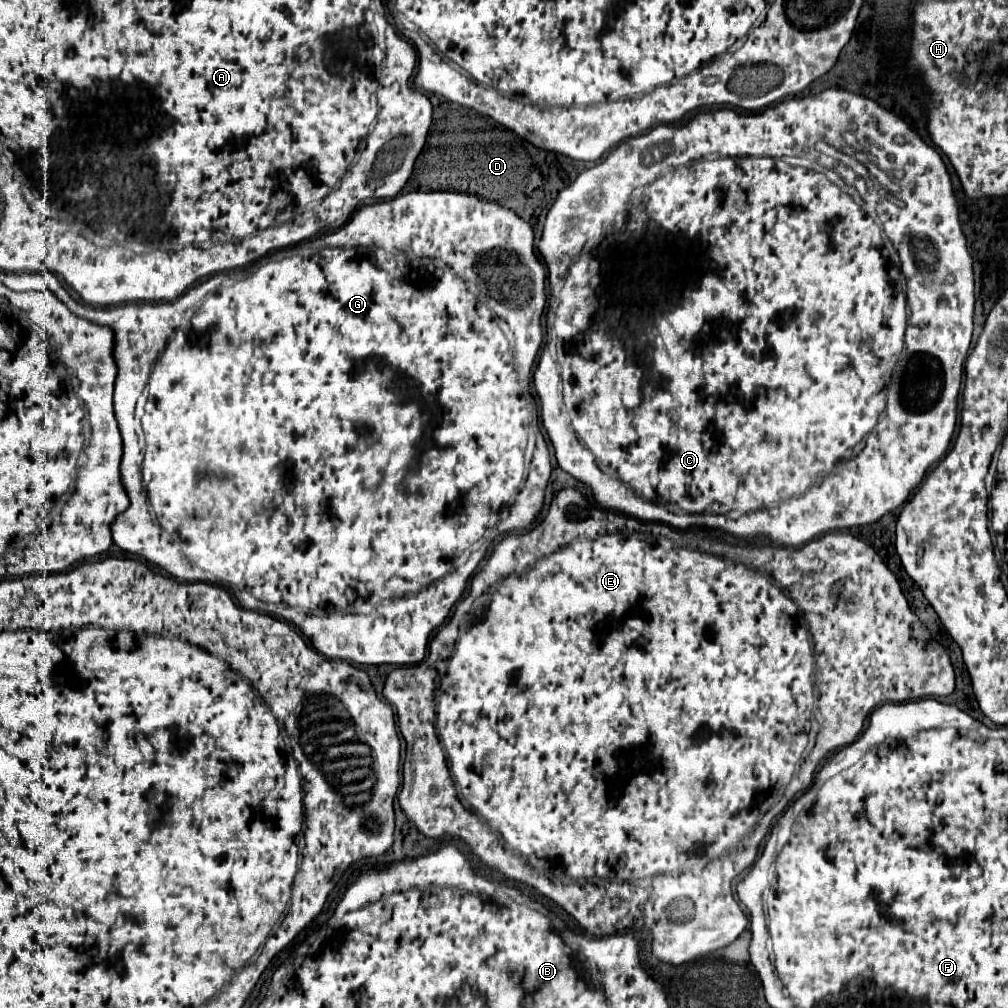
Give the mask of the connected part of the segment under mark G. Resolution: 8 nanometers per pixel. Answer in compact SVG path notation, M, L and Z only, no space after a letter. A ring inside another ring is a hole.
M413 191L413 192L410 192L410 193L407 193L407 195L397 195L397 197L395 197L395 199L389 199L389 201L377 201L377 203L373 203L373 205L365 205L365 207L363 207L363 209L359 209L359 211L357 211L357 213L355 213L355 217L353 217L353 219L351 219L351 221L349 221L349 223L347 223L347 225L343 225L343 227L341 227L341 229L337 229L337 231L333 231L333 233L327 233L327 235L321 235L321 237L317 237L317 239L311 239L311 241L305 241L305 243L301 243L301 245L297 245L297 253L293 253L293 251L279 251L279 253L271 253L271 255L269 255L269 257L265 257L265 259L261 259L261 261L257 261L257 263L253 263L253 265L251 265L251 267L247 267L247 269L239 269L239 271L231 271L231 273L221 273L221 275L215 275L215 277L211 277L211 279L207 279L207 281L205 281L205 283L199 283L199 285L197 285L197 287L193 287L193 289L189 289L189 291L187 291L187 293L185 293L185 295L181 295L181 297L179 297L179 299L175 299L175 301L171 301L171 303L123 303L123 305L111 305L111 307L101 307L101 309L97 309L97 307L91 307L91 305L83 305L83 303L79 303L79 301L75 301L75 299L73 299L73 297L71 297L71 295L69 295L69 293L67 293L67 307L69 307L69 309L71 309L71 311L73 311L73 313L75 313L75 315L79 315L79 317L83 317L83 319L89 319L89 321L93 321L93 323L99 323L99 325L107 325L107 327L111 327L111 329L113 329L113 331L115 331L115 361L117 361L117 367L119 367L119 375L117 375L117 381L115 381L115 399L113 399L113 403L115 403L115 417L117 417L117 421L119 421L119 429L121 429L121 437L123 437L123 459L121 459L121 481L123 481L123 487L125 487L125 491L127 491L127 495L129 495L129 501L131 501L131 505L129 505L129 509L127 509L127 511L125 511L125 513L121 513L121 515L119 515L119 517L117 517L117 519L115 519L115 521L113 521L113 525L111 525L111 531L113 531L113 541L115 541L115 543L117 543L117 545L119 545L119 547L121 547L121 549L123 549L123 551L127 551L127 553L131 553L131 555L135 555L135 557L139 557L139 559L143 559L143 561L147 561L147 563L149 563L149 565L153 565L153 567L157 567L157 569L161 569L161 571L163 571L163 573L165 573L165 575L169 575L169 577L173 577L173 579L177 579L177 581L187 581L187 583L191 583L191 581L205 581L205 582L209 582L209 583L211 583L211 584L216 584L216 585L218 585L218 586L221 586L221 587L224 587L224 588L227 588L227 589L231 589L231 593L235 593L235 599L237 599L237 601L239 601L239 605L241 605L241 607L245 607L245 609L257 609L257 611L263 611L263 613L271 613L271 615L273 615L273 617L279 617L279 619L285 619L285 621L289 621L289 623L293 623L293 625L295 625L295 627L297 627L297 629L301 629L301 633L303 633L303 635L307 635L307 637L309 637L309 641L311 641L311 643L313 643L313 647L315 647L315 649L317 649L317 651L319 651L319 653L321 653L321 655L325 655L325 657L327 657L327 659L343 659L343 661L351 661L351 663L357 663L357 665L383 665L383 663L391 663L391 665L415 665L415 663L421 663L421 661L423 661L423 657L425 657L425 651L427 651L427 641L429 641L429 635L431 635L431 631L433 631L433 629L437 629L437 627L439 627L439 625L443 625L443 623L445 623L445 619L447 619L447 617L449 617L449 613L451 613L451 607L453 607L453 605L455 605L455 603L457 603L457 599L459 599L459 597L461 597L461 593L463 593L463 589L465 589L465 585L467 585L467 581L469 581L469 578L470 578L470 577L471 577L471 575L473 575L473 573L475 573L475 569L477 569L477 565L479 565L479 561L481 561L481 559L483 559L483 555L485 555L485 549L487 549L487 550L486 550L486 555L485 555L485 557L486 557L486 556L487 556L487 553L488 553L488 551L489 551L489 550L488 550L488 549L490 549L490 548L491 548L491 547L492 547L492 546L493 546L493 544L494 544L494 542L493 542L493 541L494 541L494 540L496 540L496 539L497 539L497 536L493 536L493 535L494 535L494 533L495 533L495 528L494 528L494 527L495 527L495 525L497 525L497 533L503 533L503 531L505 531L505 533L507 533L507 531L512 531L512 532L510 532L510 533L518 533L518 532L524 532L524 531L528 531L528 530L523 530L523 531L513 531L513 529L529 529L529 527L531 527L531 523L533 523L533 521L535 521L535 517L537 517L537 513L539 513L539 511L541 511L541 505L543 505L543 497L545 497L545 489L546 489L546 487L547 487L547 485L548 485L548 482L549 482L549 479L550 479L550 476L551 476L551 472L552 472L552 466L551 466L551 461L550 461L550 454L549 454L549 450L548 450L548 447L547 447L547 444L546 444L546 442L545 442L545 439L543 439L543 435L542 435L542 433L541 433L541 431L540 431L540 426L539 426L539 423L538 423L538 421L539 421L539 413L538 413L538 409L537 409L537 406L536 406L536 403L535 403L535 399L533 399L533 397L531 397L531 395L529 395L529 387L530 387L530 377L531 377L531 375L532 375L532 369L533 369L533 367L534 367L534 363L535 363L535 359L536 359L536 356L537 356L537 353L538 353L538 352L539 352L539 350L540 350L540 347L541 347L541 343L543 343L543 329L541 329L541 315L543 315L543 313L544 313L544 310L545 310L545 301L547 301L547 295L546 295L546 293L545 293L545 284L546 284L546 278L547 278L547 272L546 272L546 268L545 268L545 266L544 266L544 265L543 265L543 264L542 264L542 263L539 263L539 259L537 259L537 255L535 255L535 249L533 249L533 229L531 229L531 227L529 227L529 223L525 223L525 221L523 221L523 219L521 219L521 217L517 217L517 215L515 215L515 213L513 213L513 211L511 211L511 209L505 209L505 207L501 207L501 205L497 205L497 203L493 203L493 201L483 201L483 199L477 199L477 197L475 197L475 195L465 195L465 193L455 193L455 192L449 192L449 191L433 191L433 192L428 192L428 193L427 193L427 192L422 192L422 191ZM495 253L497 253L497 259L499 259L499 261L501 261L501 263L493 263L493 261L485 261L485 259L491 259L491 255L495 255ZM477 269L497 269L497 273L477 273ZM245 547L251 547L251 565L249 565L249 555L245 555Z

